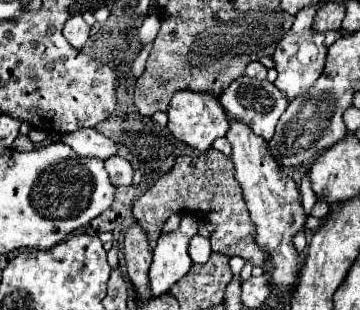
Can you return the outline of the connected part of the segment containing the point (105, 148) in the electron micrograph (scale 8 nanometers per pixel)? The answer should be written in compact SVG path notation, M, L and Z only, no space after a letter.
M78 129L74 133L64 133L62 143L70 145L78 155L86 157L108 159L116 155L116 145L96 129Z

